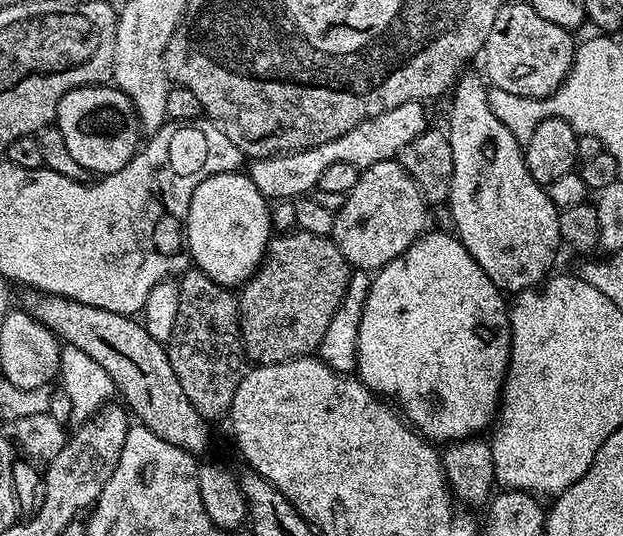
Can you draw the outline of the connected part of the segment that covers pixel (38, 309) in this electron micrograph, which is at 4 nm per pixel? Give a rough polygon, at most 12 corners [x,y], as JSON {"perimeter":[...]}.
{"perimeter":[[22,290],[20,306],[111,377],[140,426],[198,453],[210,424],[144,322]]}

